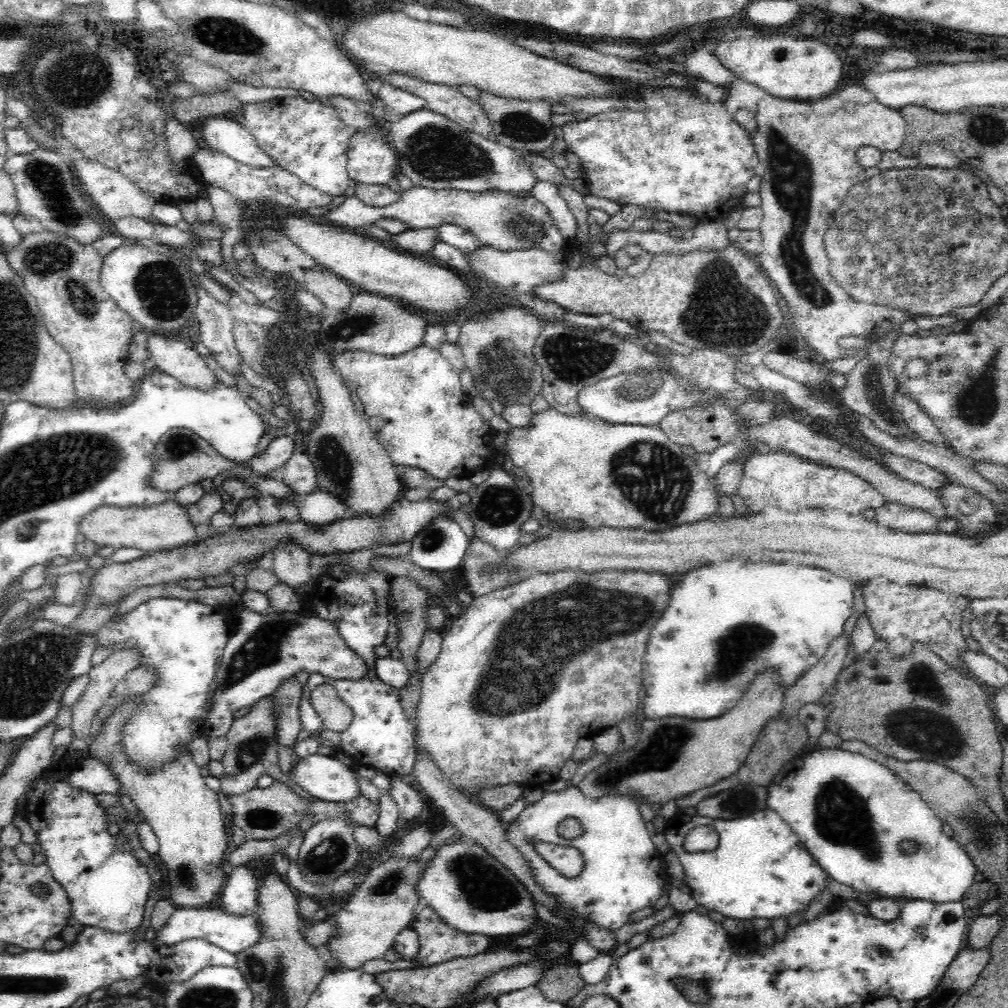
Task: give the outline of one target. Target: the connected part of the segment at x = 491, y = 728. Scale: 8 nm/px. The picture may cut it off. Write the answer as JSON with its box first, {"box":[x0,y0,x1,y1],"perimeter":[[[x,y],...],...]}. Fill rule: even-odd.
{"box":[415,568,677,798],"perimeter":[[[560,568],[557,571],[550,571],[548,573],[530,573],[522,580],[518,580],[516,583],[500,588],[500,590],[494,590],[485,594],[484,596],[473,597],[473,601],[466,607],[465,612],[460,615],[458,620],[453,620],[449,627],[442,632],[441,650],[438,654],[438,658],[434,660],[434,664],[428,666],[427,672],[422,675],[420,700],[417,700],[417,707],[415,712],[415,719],[417,724],[415,726],[415,748],[417,752],[423,752],[425,756],[431,758],[431,762],[435,764],[437,768],[451,781],[453,786],[458,788],[461,792],[465,792],[471,798],[480,794],[482,790],[486,788],[494,788],[495,786],[504,786],[504,784],[510,784],[510,782],[517,782],[518,784],[527,785],[527,787],[542,786],[545,783],[552,782],[559,778],[560,770],[562,766],[571,760],[571,754],[573,753],[576,743],[581,738],[590,738],[596,736],[599,731],[606,729],[610,726],[617,726],[617,722],[621,721],[626,715],[631,715],[640,711],[642,701],[638,699],[638,691],[642,685],[642,667],[644,653],[646,652],[646,644],[648,638],[650,638],[650,632],[654,628],[654,624],[658,622],[658,618],[664,615],[668,604],[670,604],[670,590],[672,590],[672,580],[677,578],[668,573],[656,573],[644,571],[644,569],[634,569],[633,571],[622,571],[622,569],[606,569],[605,571],[592,571],[586,574],[586,571],[582,569],[572,568]]]}

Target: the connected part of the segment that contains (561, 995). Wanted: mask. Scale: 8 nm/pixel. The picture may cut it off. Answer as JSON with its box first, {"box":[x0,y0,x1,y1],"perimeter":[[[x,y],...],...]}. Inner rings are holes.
{"box":[536,964,585,1004],"perimeter":[[[552,964],[536,985],[549,1001],[565,1004],[570,997],[576,996],[585,984],[578,973],[578,965]]]}

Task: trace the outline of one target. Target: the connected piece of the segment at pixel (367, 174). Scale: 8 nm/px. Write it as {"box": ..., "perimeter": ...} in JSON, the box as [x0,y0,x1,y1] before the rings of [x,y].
{"box":[347,125,398,185],"perimeter":[[[382,125],[368,132],[352,133],[347,152],[347,173],[362,184],[387,185],[398,172],[397,155]]]}

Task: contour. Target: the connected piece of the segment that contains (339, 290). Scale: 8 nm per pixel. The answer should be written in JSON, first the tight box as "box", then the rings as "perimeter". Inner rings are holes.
{"box":[294,268,354,313],"perimeter":[[[318,268],[303,269],[303,273],[304,282],[294,282],[294,285],[318,297],[330,313],[344,312],[350,306],[354,293],[344,279],[334,274],[324,275]]]}

